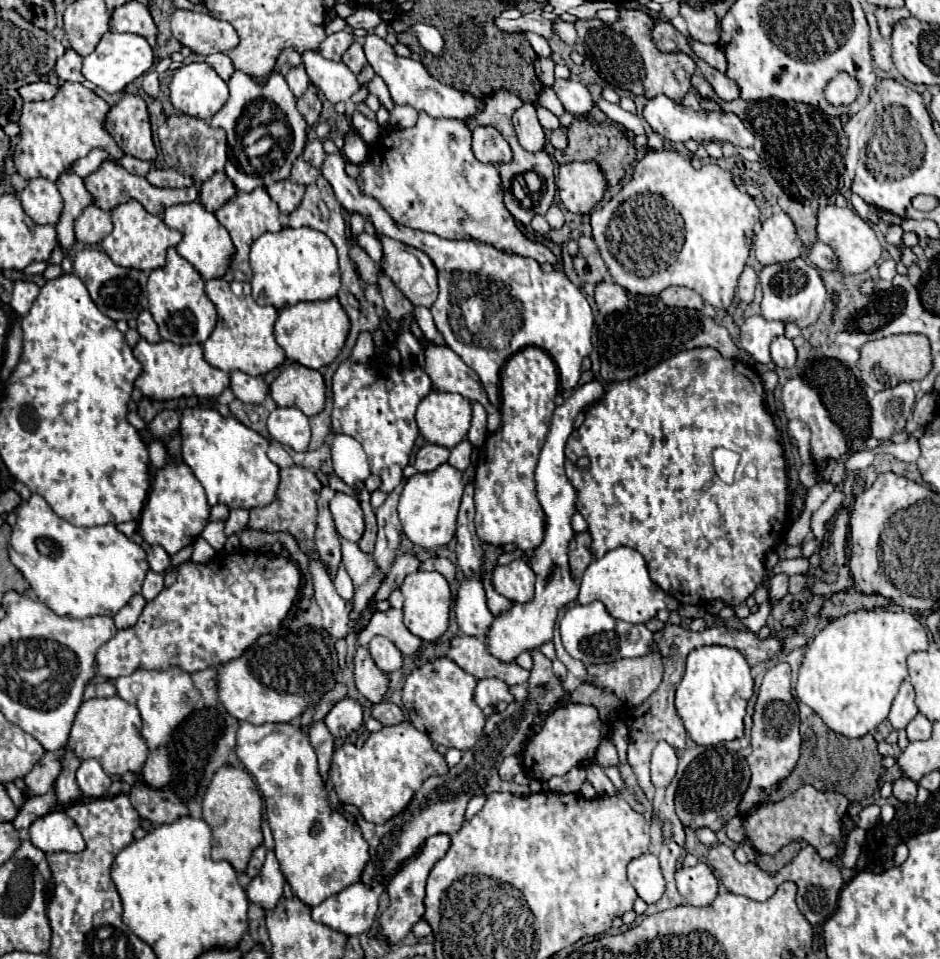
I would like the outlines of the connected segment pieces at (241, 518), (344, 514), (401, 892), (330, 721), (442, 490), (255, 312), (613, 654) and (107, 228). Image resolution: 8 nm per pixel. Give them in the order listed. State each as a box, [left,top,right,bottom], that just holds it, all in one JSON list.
[[224,509,248,537],[330,493,364,543],[380,833,450,943],[324,697,362,739],[398,463,464,549],[202,279,286,375],[560,601,654,665],[74,205,112,245]]

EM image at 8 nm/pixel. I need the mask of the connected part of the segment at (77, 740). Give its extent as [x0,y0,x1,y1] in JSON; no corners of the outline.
[68,695,148,775]

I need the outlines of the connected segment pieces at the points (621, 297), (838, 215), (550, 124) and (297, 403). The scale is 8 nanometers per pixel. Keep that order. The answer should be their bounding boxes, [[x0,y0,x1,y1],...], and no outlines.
[[594,279,628,315],[818,205,880,275],[538,107,560,129],[270,363,326,417]]

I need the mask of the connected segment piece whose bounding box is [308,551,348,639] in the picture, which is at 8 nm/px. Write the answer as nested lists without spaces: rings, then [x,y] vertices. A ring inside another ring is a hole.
[[[312,551],[312,555],[308,555],[310,561],[310,577],[312,577],[312,585],[314,585],[314,599],[322,609],[322,627],[334,637],[334,639],[342,639],[348,635],[348,613],[346,613],[346,603],[344,599],[336,593],[332,579],[328,577],[324,565],[318,559],[318,553]]]

